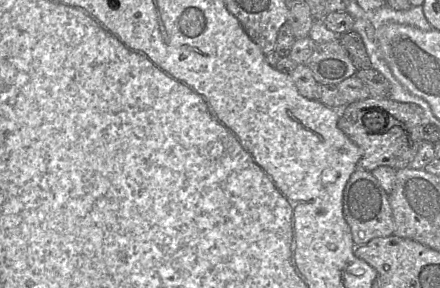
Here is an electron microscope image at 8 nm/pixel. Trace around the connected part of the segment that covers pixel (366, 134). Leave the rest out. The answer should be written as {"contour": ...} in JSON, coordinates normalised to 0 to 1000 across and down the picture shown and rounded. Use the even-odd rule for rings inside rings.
{"contour":[[[836,337],[770,385],[768,441],[820,521],[811,587],[845,597],[864,576],[898,590],[930,580],[961,493],[961,382],[943,358]]]}

